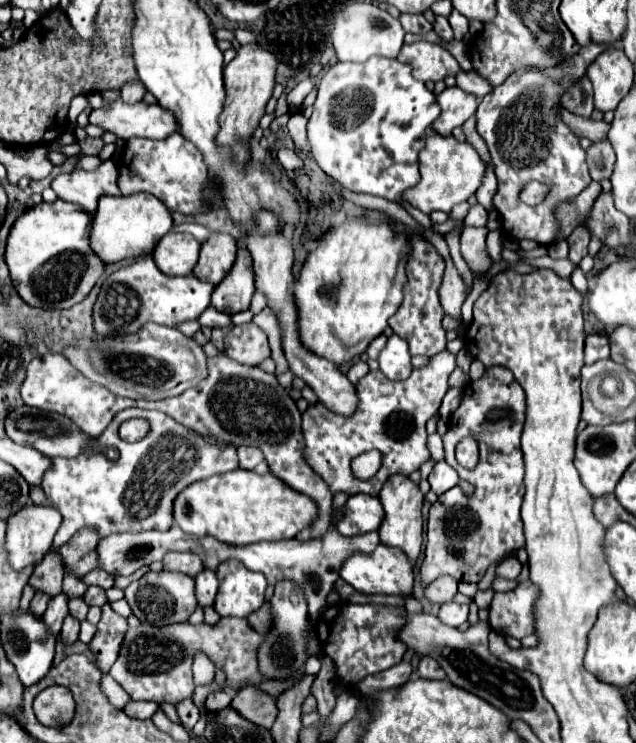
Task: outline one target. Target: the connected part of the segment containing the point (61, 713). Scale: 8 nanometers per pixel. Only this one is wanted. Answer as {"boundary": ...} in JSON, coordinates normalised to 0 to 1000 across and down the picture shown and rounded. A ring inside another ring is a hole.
{"boundary":[[[79,925],[69,927],[53,941],[53,960],[69,976],[97,978],[113,970],[116,962],[116,941],[104,925]]]}

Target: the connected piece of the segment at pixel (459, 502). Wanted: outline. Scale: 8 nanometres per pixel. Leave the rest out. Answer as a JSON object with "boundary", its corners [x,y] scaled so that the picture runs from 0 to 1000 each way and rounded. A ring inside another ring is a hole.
{"boundary":[[[770,494],[752,513],[742,513],[730,521],[723,548],[704,564],[704,580],[695,591],[698,591],[698,607],[701,607],[698,618],[720,634],[723,645],[745,653],[745,664],[733,666],[723,655],[711,655],[708,661],[695,664],[686,677],[679,677],[673,690],[673,731],[670,731],[667,755],[660,760],[664,790],[673,790],[679,782],[686,782],[695,774],[708,774],[723,785],[755,785],[755,779],[764,774],[764,766],[777,755],[786,755],[789,750],[796,750],[808,736],[824,734],[821,699],[818,699],[818,677],[824,666],[824,650],[821,650],[824,620],[818,607],[818,585],[824,575],[824,556],[827,556],[824,524],[811,515],[808,505],[796,494]],[[774,553],[796,553],[799,559],[786,564],[767,564]],[[733,585],[748,585],[748,591],[755,594],[755,618],[745,631],[730,631],[714,618],[714,599]]]}

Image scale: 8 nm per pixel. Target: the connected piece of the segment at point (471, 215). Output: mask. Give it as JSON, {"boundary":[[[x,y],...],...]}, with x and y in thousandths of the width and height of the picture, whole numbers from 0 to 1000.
{"boundary":[[[745,276],[739,279],[733,295],[730,295],[730,306],[764,306],[767,303],[767,287],[758,276]]]}

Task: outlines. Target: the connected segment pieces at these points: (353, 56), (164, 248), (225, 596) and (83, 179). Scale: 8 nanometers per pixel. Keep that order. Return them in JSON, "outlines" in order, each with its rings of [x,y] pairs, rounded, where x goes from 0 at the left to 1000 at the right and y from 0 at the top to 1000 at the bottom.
{"outlines":[[[[557,4],[525,17],[525,39],[519,44],[519,55],[531,82],[575,82],[585,74],[626,77],[635,44],[638,42],[632,39],[629,28],[616,23],[610,15],[585,4]]],[[[267,311],[252,322],[239,346],[261,370],[299,370],[311,354],[314,324],[299,314]]],[[[358,752],[340,766],[346,793],[336,820],[346,830],[390,830],[412,817],[418,779],[409,771],[390,769],[374,752]]],[[[173,214],[145,230],[97,233],[82,244],[82,254],[97,271],[129,276],[138,287],[148,287],[160,262],[189,262],[182,249],[186,222]]]]}

